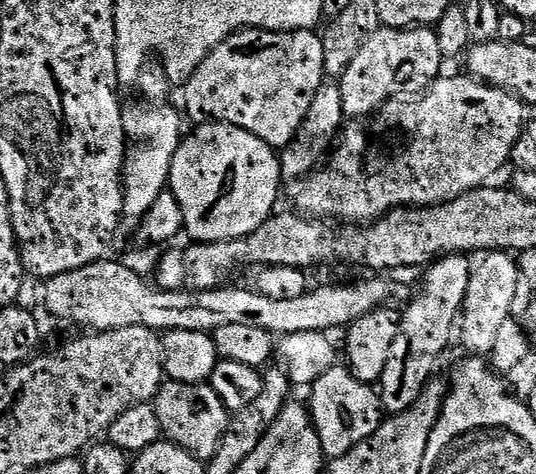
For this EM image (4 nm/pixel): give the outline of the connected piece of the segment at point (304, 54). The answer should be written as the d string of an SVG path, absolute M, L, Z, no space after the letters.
M270 26L243 28L221 40L212 54L205 57L204 62L200 62L200 68L190 76L189 82L184 86L184 112L189 119L191 116L198 120L194 122L207 120L235 124L238 128L256 134L268 147L281 150L296 138L308 114L308 106L312 106L312 100L325 76L324 42L318 32L316 34L306 26L282 26L277 30Z

